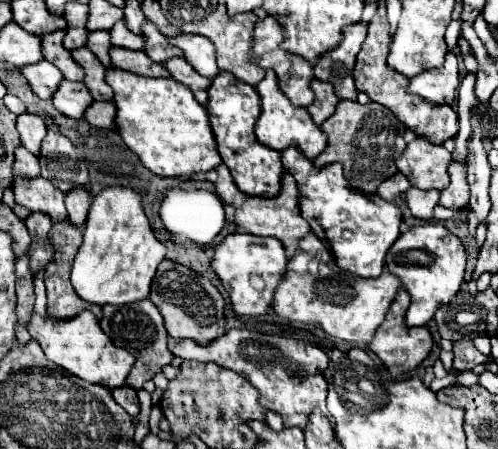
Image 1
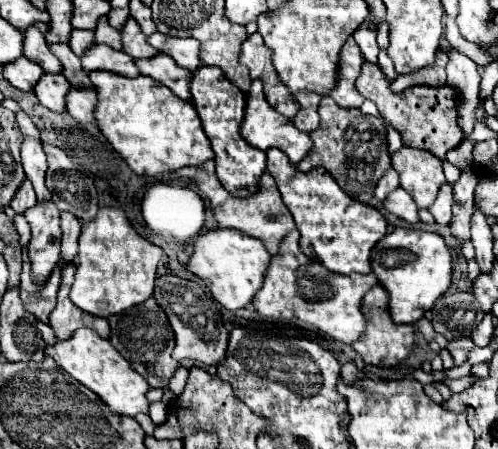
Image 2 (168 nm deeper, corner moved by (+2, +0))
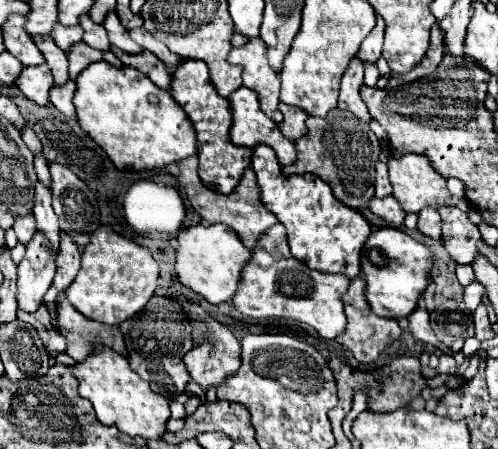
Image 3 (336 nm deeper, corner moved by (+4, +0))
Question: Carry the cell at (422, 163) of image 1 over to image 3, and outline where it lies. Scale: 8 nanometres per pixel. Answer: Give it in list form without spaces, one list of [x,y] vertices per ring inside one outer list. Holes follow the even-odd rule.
[[[406,154],[402,158],[390,158],[388,160],[388,170],[390,170],[390,182],[392,182],[392,196],[400,202],[400,206],[406,212],[420,212],[426,206],[432,208],[440,208],[452,202],[452,194],[446,188],[446,180],[432,170],[432,164],[428,158],[420,156],[420,154]]]

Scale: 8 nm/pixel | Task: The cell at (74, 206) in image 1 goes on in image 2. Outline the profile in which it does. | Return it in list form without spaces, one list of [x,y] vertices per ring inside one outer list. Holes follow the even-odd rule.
[[[68,212],[60,214],[60,226],[62,226],[62,252],[60,252],[60,268],[62,268],[64,264],[72,264],[78,254],[78,236],[82,226]]]

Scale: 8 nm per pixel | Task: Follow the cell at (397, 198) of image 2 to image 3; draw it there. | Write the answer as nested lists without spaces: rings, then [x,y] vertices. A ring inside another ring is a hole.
[[[386,196],[386,198],[372,198],[370,200],[370,210],[384,218],[386,222],[394,224],[394,226],[402,226],[406,212],[400,208],[400,202],[394,196]]]

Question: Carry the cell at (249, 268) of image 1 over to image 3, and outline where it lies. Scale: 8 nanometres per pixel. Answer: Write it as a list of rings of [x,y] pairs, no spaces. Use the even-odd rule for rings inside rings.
[[[192,224],[178,234],[178,252],[176,252],[176,278],[204,296],[210,304],[230,302],[236,294],[240,272],[250,258],[250,250],[244,248],[236,232],[226,224]]]

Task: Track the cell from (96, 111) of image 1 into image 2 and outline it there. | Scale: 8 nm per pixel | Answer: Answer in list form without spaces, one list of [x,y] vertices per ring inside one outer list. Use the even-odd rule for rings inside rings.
[[[72,88],[66,96],[66,112],[78,122],[94,122],[94,104],[96,92],[92,88]]]

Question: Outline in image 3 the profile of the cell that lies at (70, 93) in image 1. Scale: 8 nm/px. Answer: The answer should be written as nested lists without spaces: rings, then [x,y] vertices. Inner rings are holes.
[[[46,64],[26,66],[16,80],[16,86],[24,92],[24,96],[28,96],[36,104],[50,104],[48,92],[50,92],[52,84],[54,84],[54,80],[52,80],[52,74],[48,72]]]

